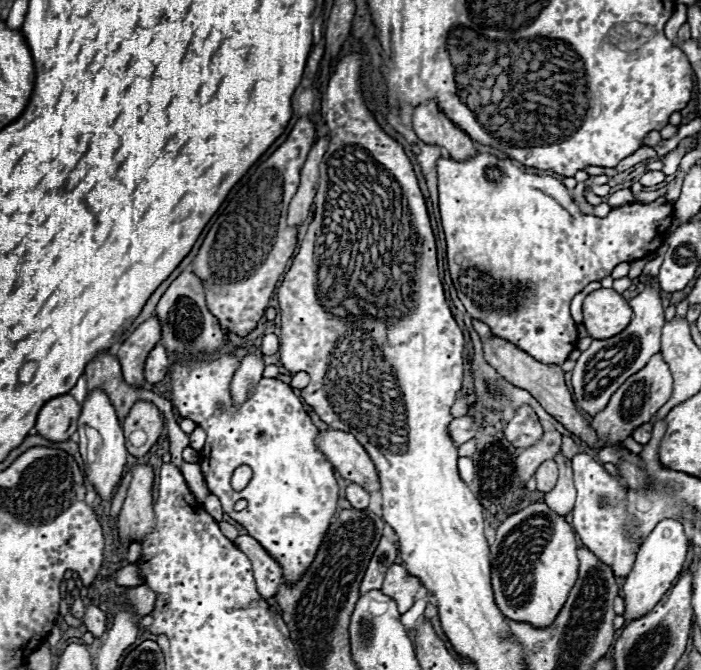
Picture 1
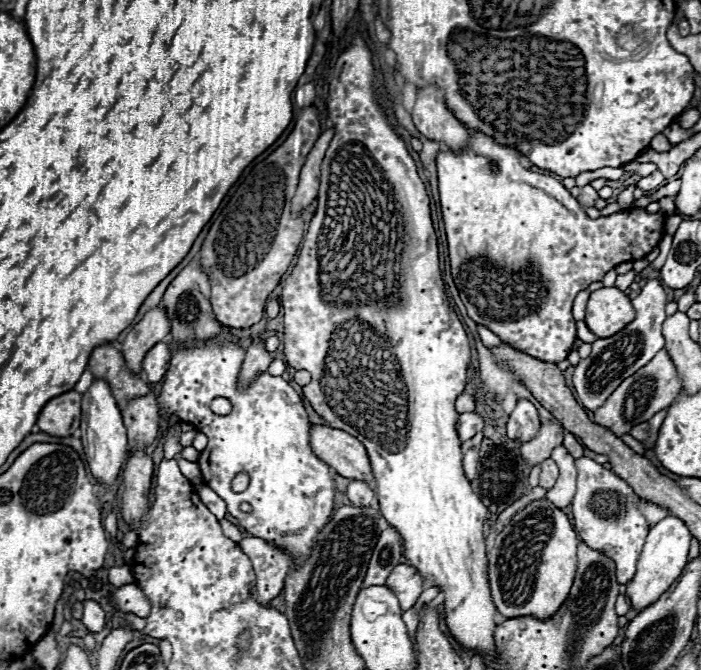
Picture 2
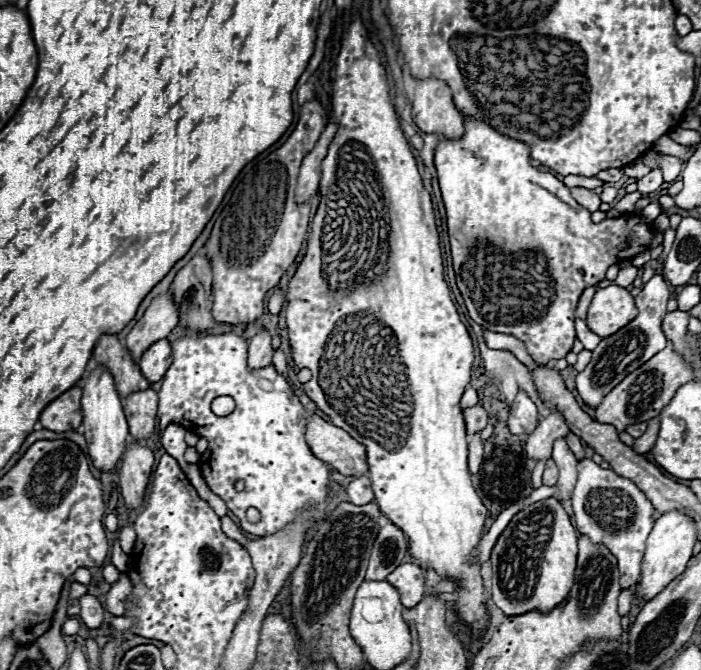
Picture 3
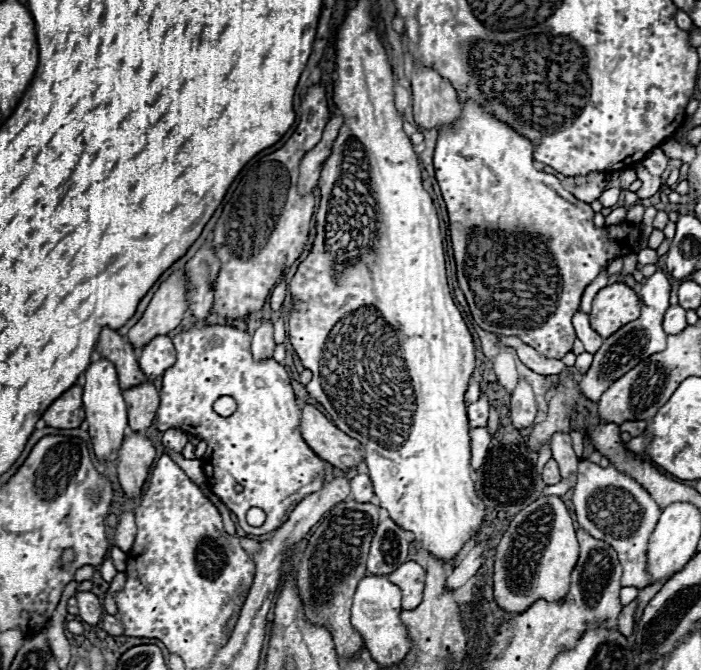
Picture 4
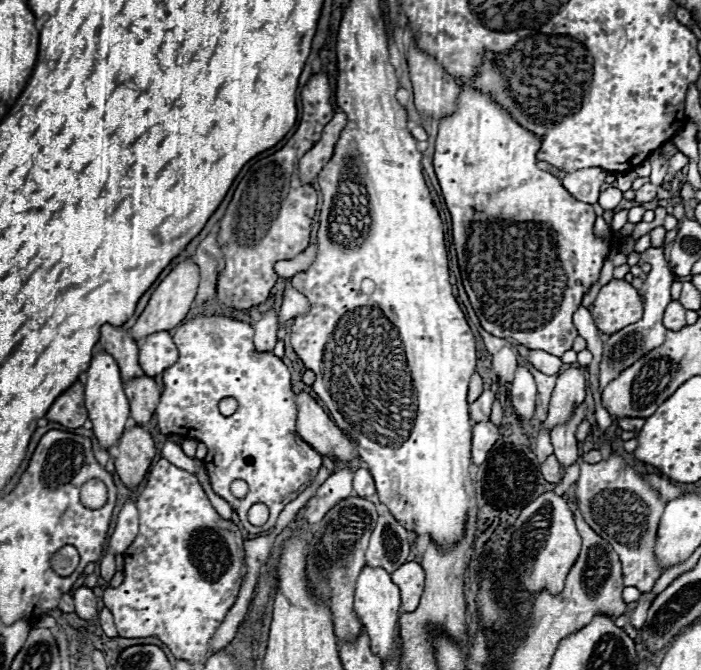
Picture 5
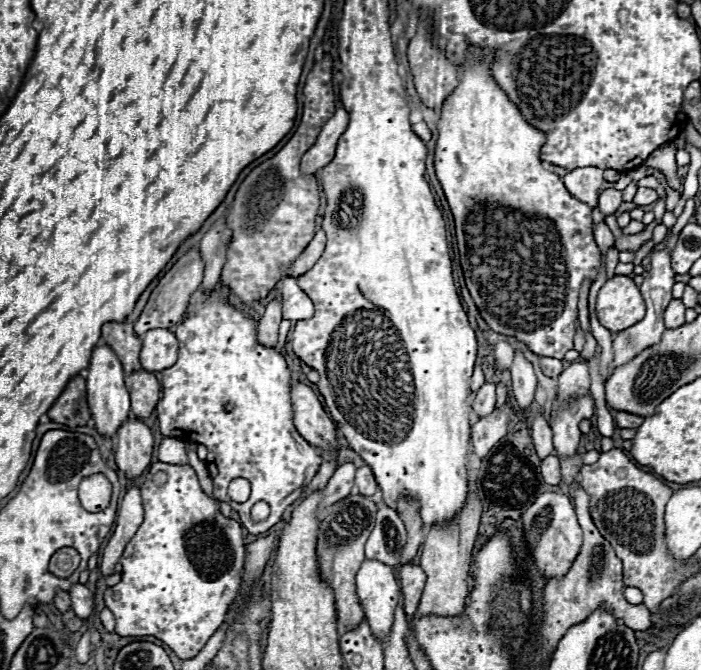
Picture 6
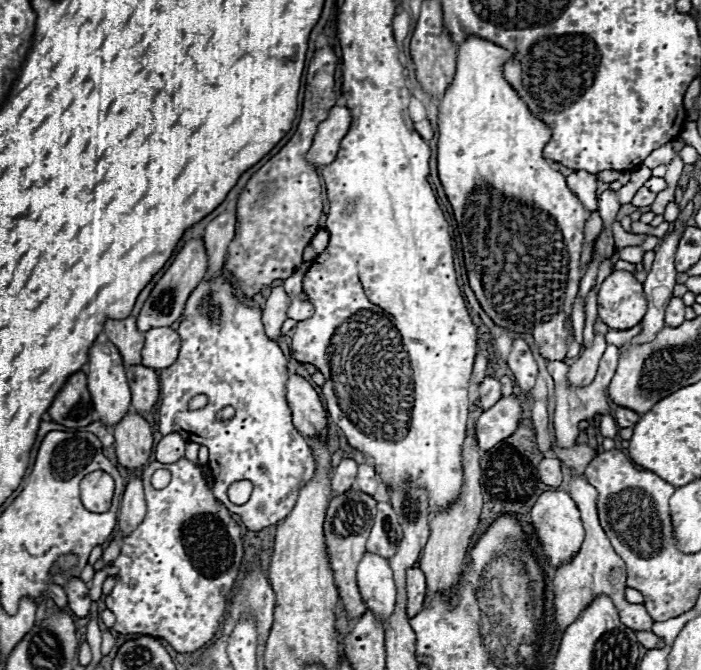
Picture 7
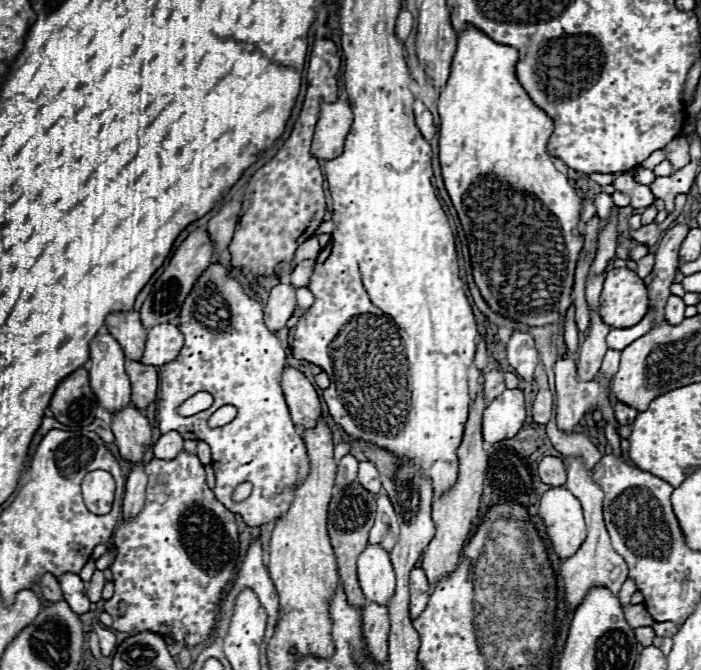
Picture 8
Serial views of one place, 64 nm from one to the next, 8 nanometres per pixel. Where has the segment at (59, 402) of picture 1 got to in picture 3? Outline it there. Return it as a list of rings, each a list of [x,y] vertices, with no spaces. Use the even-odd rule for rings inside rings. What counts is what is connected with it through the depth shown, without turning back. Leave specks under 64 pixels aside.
[[[70,388],[56,400],[52,400],[40,414],[40,424],[52,432],[72,432],[82,424],[80,410],[80,388]]]

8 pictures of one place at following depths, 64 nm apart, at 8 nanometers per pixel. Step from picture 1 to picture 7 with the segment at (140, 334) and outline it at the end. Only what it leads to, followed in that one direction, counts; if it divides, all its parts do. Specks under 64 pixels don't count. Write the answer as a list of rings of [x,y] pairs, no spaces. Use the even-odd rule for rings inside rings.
[[[190,240],[174,258],[172,266],[164,272],[164,276],[160,278],[160,282],[154,286],[154,290],[150,292],[138,320],[136,326],[140,332],[146,332],[150,328],[160,328],[160,326],[172,326],[174,320],[178,320],[182,316],[184,304],[188,300],[188,296],[192,294],[192,290],[198,286],[198,282],[202,282],[204,274],[208,268],[208,260],[206,260],[206,250],[204,250],[204,242],[202,240]]]

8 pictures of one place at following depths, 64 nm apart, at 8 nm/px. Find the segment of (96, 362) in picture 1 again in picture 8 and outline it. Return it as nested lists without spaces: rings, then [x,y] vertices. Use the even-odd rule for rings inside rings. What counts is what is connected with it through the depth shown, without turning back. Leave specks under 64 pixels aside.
[[[118,312],[110,314],[106,318],[106,330],[118,340],[122,346],[126,358],[134,358],[136,362],[142,358],[144,342],[146,342],[146,330],[140,322],[138,312]]]

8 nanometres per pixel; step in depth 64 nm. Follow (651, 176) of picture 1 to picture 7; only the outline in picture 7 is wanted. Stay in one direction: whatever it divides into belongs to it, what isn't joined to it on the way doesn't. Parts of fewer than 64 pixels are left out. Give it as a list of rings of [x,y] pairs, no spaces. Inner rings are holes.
[[[642,186],[642,188],[636,192],[636,196],[634,196],[632,204],[634,204],[634,206],[638,206],[638,208],[640,208],[640,206],[650,206],[650,204],[654,202],[654,198],[656,198],[656,194]]]

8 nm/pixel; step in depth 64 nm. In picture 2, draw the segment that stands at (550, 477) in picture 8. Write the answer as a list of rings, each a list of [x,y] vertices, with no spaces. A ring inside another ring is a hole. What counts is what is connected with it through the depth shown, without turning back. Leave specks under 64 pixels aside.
[[[548,458],[546,462],[542,462],[540,466],[542,466],[542,472],[540,472],[540,486],[542,486],[544,490],[550,490],[550,488],[554,486],[556,478],[558,478],[558,466],[556,466],[556,462],[554,462],[552,458]]]

